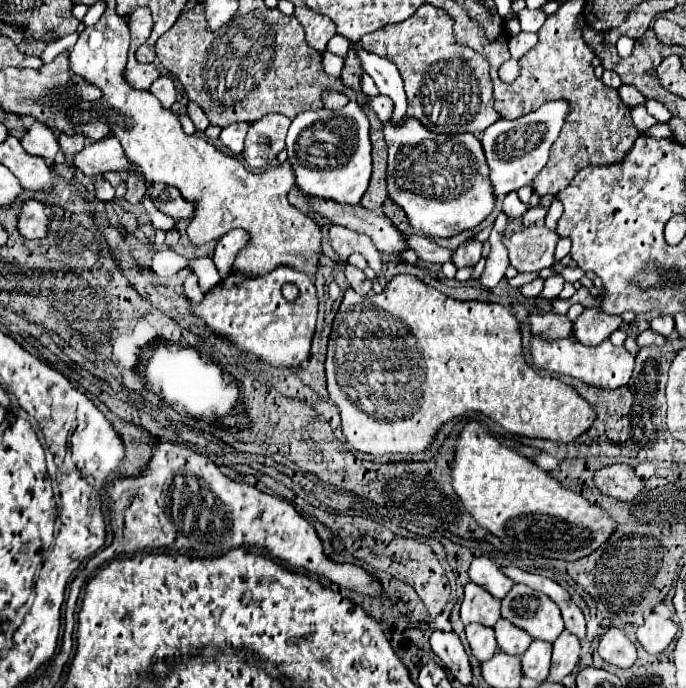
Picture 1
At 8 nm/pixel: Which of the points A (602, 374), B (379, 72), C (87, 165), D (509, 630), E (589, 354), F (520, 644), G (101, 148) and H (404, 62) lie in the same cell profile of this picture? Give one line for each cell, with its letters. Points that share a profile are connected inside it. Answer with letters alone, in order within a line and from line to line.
A E
B
C G
D F
H

